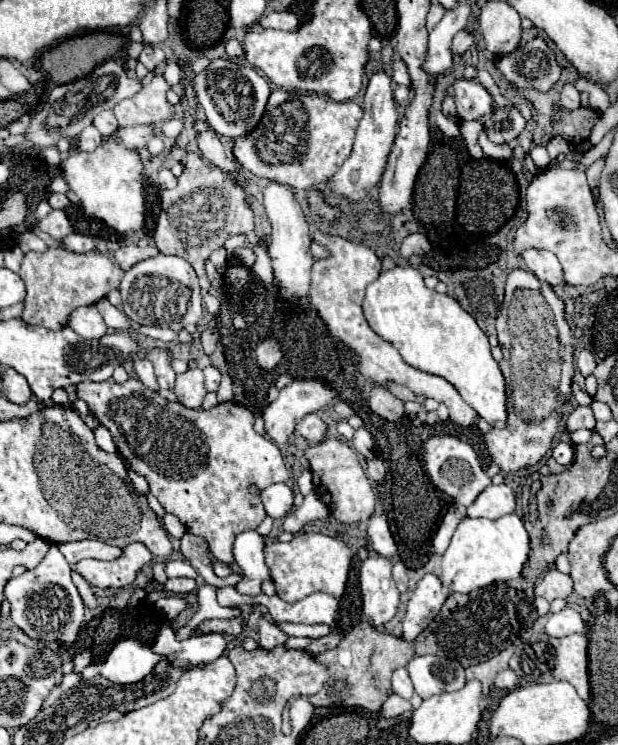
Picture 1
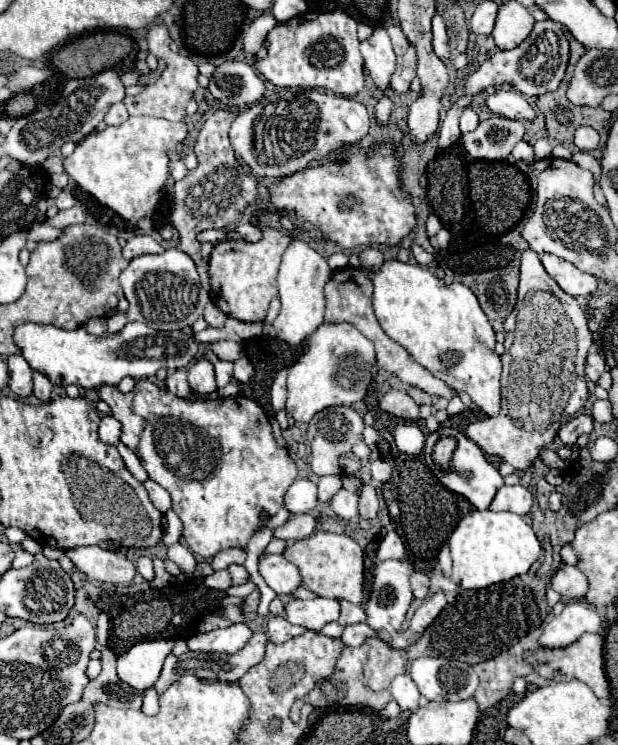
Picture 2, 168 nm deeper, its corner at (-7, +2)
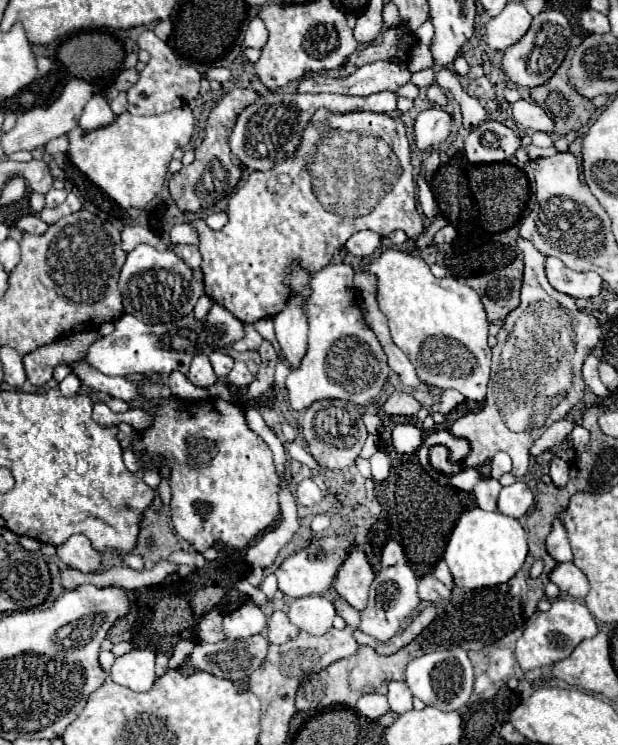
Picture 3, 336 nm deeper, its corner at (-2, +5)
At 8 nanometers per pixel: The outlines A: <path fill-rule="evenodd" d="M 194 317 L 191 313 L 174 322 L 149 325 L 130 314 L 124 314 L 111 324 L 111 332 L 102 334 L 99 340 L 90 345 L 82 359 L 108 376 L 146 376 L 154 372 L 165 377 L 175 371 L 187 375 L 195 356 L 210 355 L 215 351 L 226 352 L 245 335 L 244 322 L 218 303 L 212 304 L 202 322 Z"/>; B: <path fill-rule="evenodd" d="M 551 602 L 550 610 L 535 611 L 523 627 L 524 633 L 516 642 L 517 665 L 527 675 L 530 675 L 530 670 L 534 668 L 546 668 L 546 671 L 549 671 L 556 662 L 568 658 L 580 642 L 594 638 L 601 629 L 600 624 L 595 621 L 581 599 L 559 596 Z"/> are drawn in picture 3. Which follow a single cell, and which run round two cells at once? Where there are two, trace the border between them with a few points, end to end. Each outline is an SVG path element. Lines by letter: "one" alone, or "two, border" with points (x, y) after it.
A: one
B: one

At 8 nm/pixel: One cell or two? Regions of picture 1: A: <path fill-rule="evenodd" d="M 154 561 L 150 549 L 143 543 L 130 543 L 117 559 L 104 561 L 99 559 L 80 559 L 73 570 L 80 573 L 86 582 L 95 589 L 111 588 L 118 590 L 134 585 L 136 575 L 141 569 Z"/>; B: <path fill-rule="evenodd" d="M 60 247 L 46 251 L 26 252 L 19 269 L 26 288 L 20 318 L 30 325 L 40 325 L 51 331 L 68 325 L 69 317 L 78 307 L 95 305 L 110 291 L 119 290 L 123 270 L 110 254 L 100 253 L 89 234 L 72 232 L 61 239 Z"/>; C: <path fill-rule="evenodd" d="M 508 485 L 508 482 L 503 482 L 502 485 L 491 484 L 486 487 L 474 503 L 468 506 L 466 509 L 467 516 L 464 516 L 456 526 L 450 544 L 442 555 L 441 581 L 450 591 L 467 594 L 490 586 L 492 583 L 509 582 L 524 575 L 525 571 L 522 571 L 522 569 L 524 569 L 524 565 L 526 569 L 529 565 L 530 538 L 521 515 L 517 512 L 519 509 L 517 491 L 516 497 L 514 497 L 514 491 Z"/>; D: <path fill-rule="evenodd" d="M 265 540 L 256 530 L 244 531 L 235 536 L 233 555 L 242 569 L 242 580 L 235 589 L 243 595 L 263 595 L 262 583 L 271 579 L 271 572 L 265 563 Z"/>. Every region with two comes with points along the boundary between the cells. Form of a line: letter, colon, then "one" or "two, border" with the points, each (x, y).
A: one
B: two, border (61, 246), (76, 252), (96, 249)
C: two, border (517, 512), (503, 514), (498, 518), (492, 519), (467, 516)
D: one

